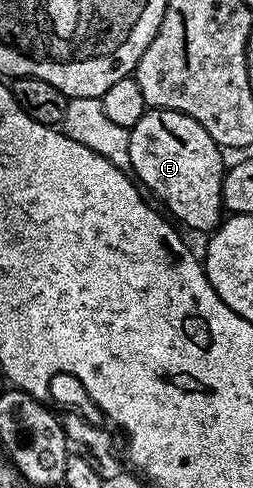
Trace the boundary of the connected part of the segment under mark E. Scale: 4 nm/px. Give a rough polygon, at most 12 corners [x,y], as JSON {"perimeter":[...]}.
{"perimeter":[[185,113],[130,128],[134,178],[172,220],[225,218],[219,144]]}

